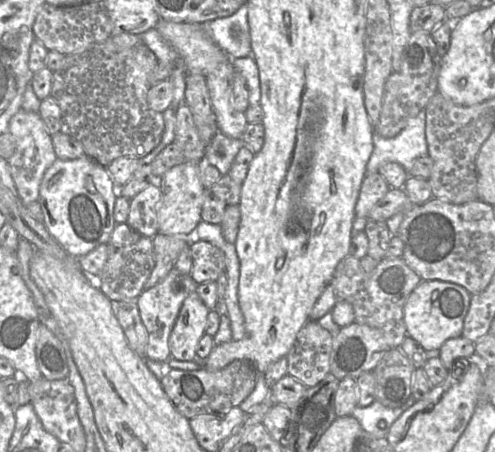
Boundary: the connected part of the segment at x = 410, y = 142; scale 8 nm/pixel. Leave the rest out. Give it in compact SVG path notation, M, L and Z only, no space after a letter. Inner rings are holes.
M422 109L395 137L385 138L373 131L373 151L366 175L378 172L378 168L388 162L396 162L408 172L415 159L428 155L425 126L426 111Z

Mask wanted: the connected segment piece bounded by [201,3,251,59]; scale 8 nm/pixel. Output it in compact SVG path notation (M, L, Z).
M243 4L234 14L201 23L216 45L230 58L251 55L248 5Z

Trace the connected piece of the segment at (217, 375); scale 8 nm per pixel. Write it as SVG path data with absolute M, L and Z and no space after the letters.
M238 359L216 371L204 367L192 371L171 368L160 382L175 408L187 419L193 419L201 415L227 412L239 406L254 390L257 377L258 371L250 361Z

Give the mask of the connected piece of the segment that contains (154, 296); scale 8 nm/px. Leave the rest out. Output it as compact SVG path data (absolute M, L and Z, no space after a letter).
M173 267L163 280L152 288L144 289L138 296L136 303L140 318L148 334L147 358L157 362L165 362L170 358L170 333L184 300L189 294L196 291L197 286L198 284L196 284L190 274L183 274Z

